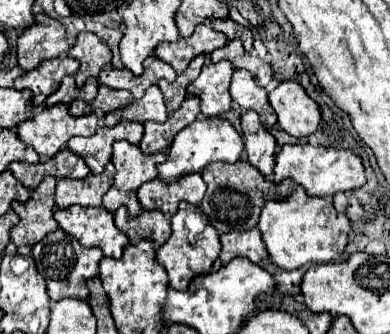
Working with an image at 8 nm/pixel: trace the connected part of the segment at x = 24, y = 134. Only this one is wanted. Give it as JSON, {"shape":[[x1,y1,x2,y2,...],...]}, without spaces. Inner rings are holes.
{"shape":[[52,105,36,113,32,119,16,125,16,135,22,143,34,147,42,157,54,157,66,147,66,141,74,135,94,135,98,119,94,115,72,117,66,105]]}

